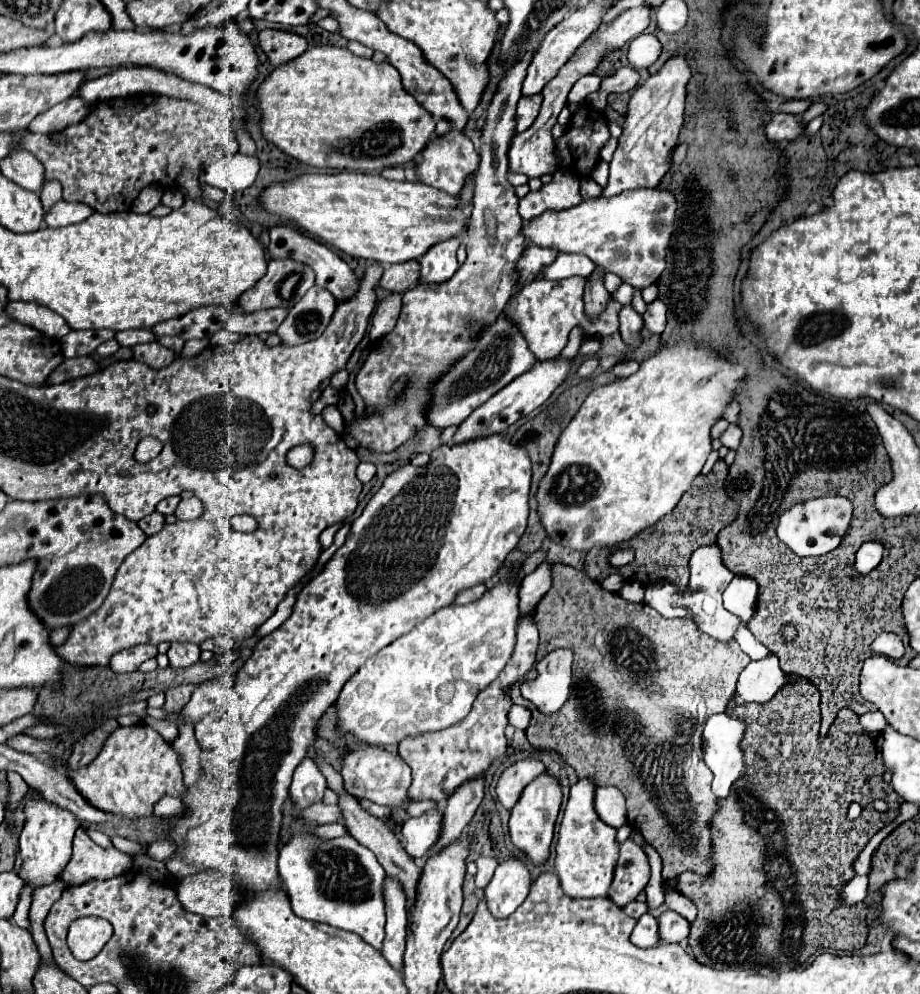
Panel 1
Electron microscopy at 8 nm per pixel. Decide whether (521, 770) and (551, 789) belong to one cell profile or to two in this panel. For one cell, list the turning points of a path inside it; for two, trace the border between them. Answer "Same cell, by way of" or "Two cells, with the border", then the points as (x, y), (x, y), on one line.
Two cells, with the border (511, 810), (522, 796), (524, 787), (546, 770)

